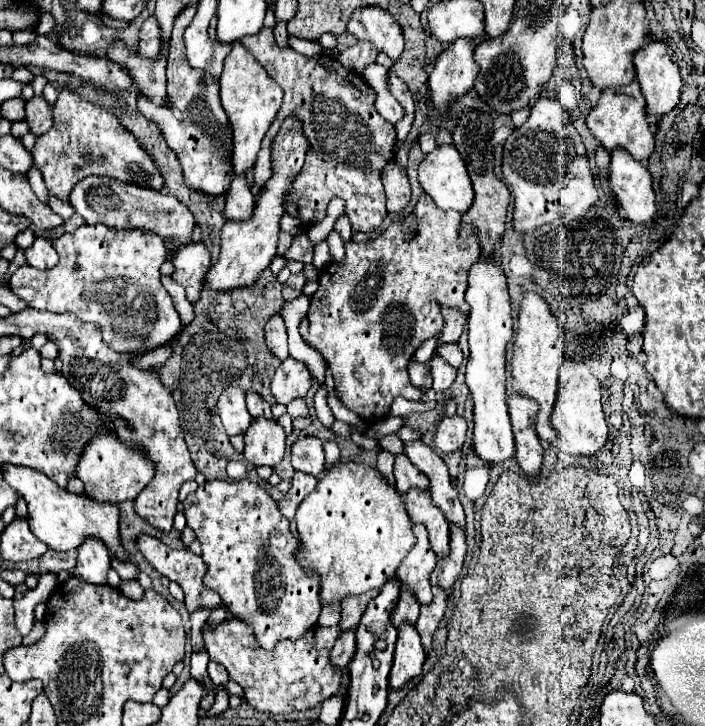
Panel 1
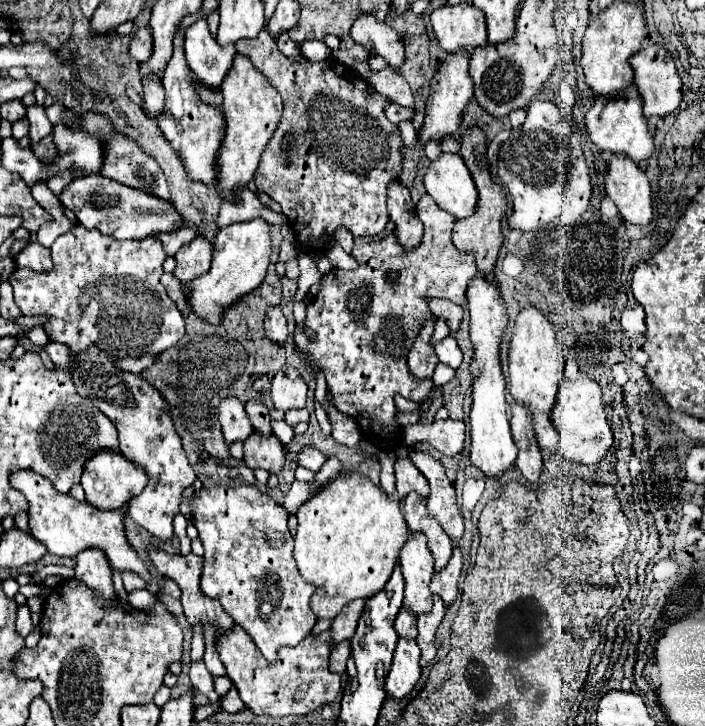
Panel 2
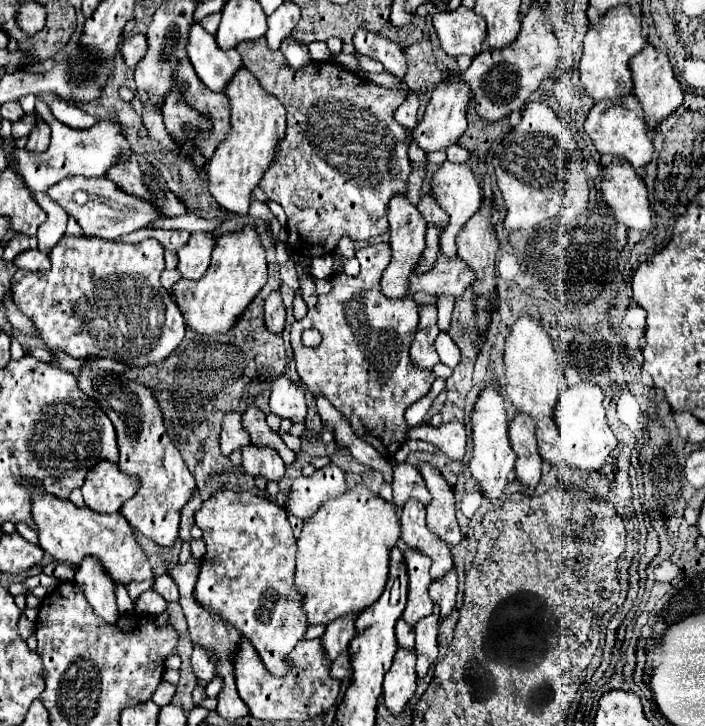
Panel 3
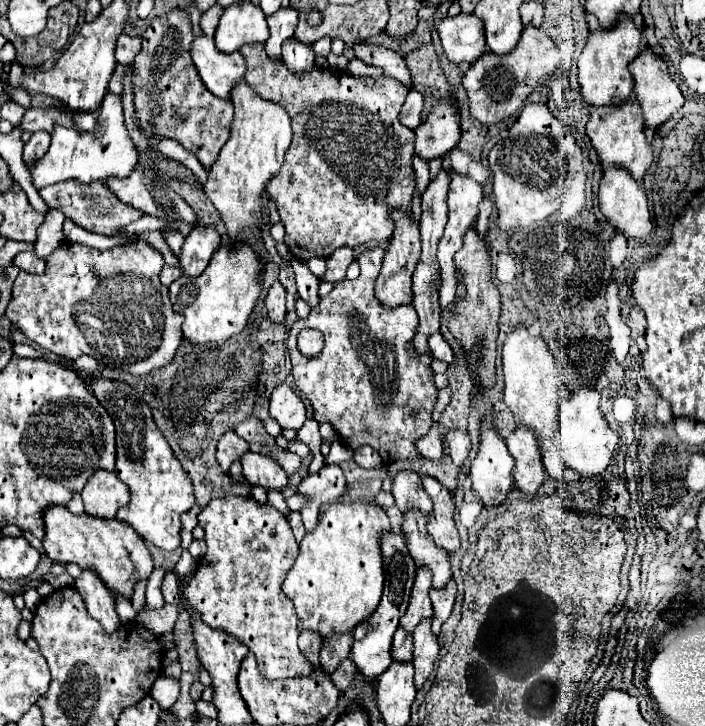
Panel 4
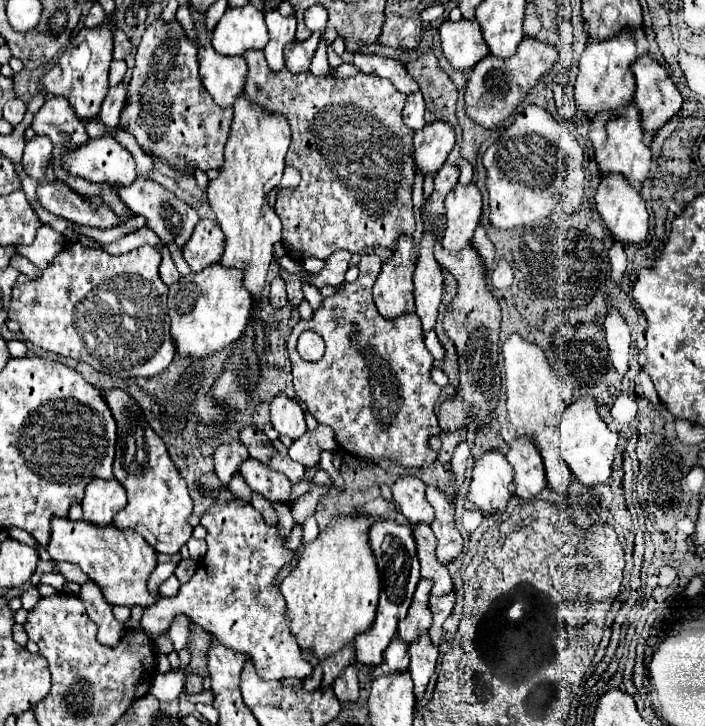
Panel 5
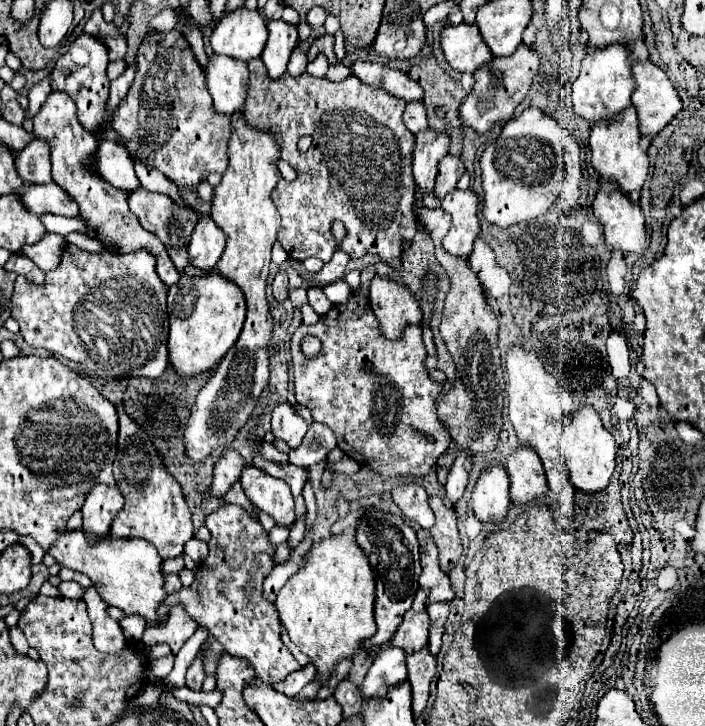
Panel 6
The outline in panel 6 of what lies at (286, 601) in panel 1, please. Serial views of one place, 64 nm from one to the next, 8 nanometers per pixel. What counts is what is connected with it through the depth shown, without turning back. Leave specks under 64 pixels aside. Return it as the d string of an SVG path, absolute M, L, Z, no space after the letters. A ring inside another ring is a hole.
M224 504L212 512L206 518L206 528L212 532L208 542L210 554L202 562L200 572L196 572L194 584L168 596L160 612L166 614L176 602L182 602L188 614L224 644L230 656L246 658L256 678L266 684L282 682L290 672L298 670L300 664L282 644L276 606L262 596L262 582L274 568L274 546L270 546L268 534L260 522L252 520L250 514L236 504Z

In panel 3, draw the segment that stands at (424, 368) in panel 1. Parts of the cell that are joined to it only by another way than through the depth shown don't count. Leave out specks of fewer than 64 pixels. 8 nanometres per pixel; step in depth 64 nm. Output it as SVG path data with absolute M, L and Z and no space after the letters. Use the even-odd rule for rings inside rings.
M420 304L420 324L410 348L410 356L416 366L426 370L432 370L434 364L440 362L434 350L434 340L440 334L436 320L436 304Z

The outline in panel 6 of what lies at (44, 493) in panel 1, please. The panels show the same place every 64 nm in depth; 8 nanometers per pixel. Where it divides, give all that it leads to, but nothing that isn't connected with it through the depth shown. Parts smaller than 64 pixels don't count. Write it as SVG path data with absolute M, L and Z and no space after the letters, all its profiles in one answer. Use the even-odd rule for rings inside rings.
M66 530L51 546L48 553L66 568L86 574L94 582L96 592L106 604L120 608L126 616L138 614L150 626L166 624L168 616L158 616L158 608L164 604L168 596L163 587L164 577L161 572L163 559L157 549L152 544L148 544L146 540L140 540L140 538L122 540L122 538L106 536L104 540L90 546L82 530L78 532Z

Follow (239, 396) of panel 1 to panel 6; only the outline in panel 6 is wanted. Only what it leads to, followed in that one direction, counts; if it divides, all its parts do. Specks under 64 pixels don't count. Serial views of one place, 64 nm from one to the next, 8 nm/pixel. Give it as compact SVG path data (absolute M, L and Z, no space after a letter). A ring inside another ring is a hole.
M228 448L226 454L216 462L216 468L214 468L214 480L212 480L210 488L208 488L210 496L222 498L222 496L230 490L230 486L232 486L234 482L240 480L242 468L244 468L242 456L240 456L236 450Z

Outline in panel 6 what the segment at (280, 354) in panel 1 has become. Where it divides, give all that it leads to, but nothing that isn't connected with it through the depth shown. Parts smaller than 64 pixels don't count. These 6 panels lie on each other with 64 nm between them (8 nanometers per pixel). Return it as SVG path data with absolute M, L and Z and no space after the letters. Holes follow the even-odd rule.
M278 270L278 274L274 276L272 292L274 292L274 298L280 302L288 298L288 274L284 270Z

